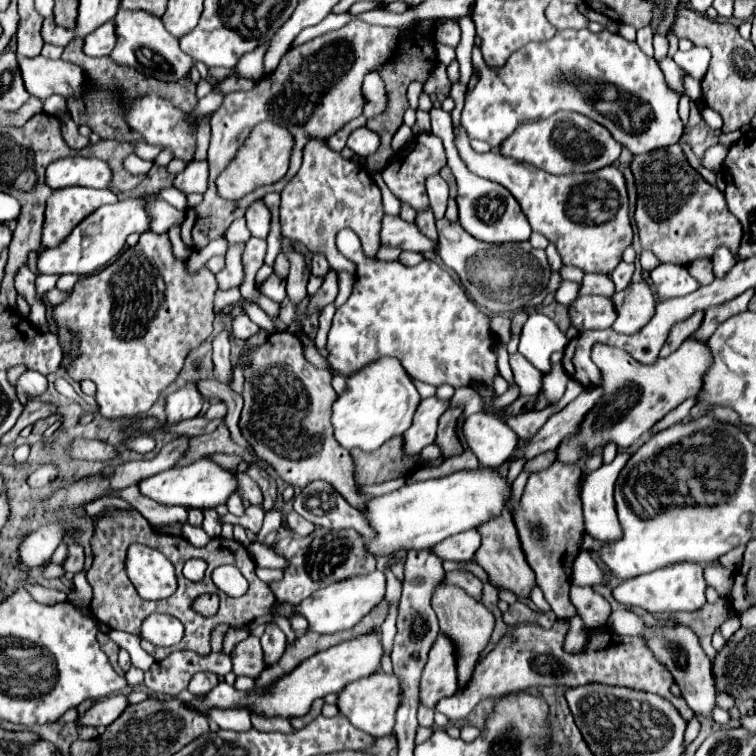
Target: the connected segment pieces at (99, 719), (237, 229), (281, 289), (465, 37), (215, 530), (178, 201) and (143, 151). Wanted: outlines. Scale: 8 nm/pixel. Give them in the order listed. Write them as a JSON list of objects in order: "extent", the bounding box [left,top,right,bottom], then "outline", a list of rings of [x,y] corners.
[{"extent":[78,694,126,728],"outline":[[[116,694],[116,696],[108,696],[102,698],[100,702],[96,702],[92,708],[88,708],[80,718],[78,718],[78,726],[82,728],[98,728],[98,726],[110,726],[126,708],[126,694]]]},{"extent":[226,218,252,244],"outline":[[[244,218],[234,220],[232,226],[230,226],[228,232],[226,232],[226,240],[228,240],[230,244],[242,244],[242,242],[246,242],[250,236],[252,236],[252,234],[248,232],[248,226],[246,226],[246,220],[244,220]]]},{"extent":[262,272,286,302],"outline":[[[272,272],[264,284],[262,284],[262,294],[266,292],[268,298],[276,300],[276,302],[282,302],[286,298],[286,280],[280,278],[276,272]]]},{"extent":[456,16,474,84],"outline":[[[462,16],[458,20],[460,28],[462,28],[462,40],[458,44],[458,54],[456,54],[456,60],[460,62],[460,82],[468,84],[470,76],[472,76],[472,48],[474,48],[474,24],[472,24],[472,18],[470,16]]]},{"extent":[202,509,222,538],"outline":[[[214,509],[204,511],[202,528],[211,538],[219,537],[221,534],[222,524],[219,517],[219,514]]]},{"extent":[158,187,187,210],"outline":[[[174,187],[162,188],[158,195],[179,210],[187,208],[187,197]]]},{"extent":[134,142,161,161],"outline":[[[134,142],[134,154],[140,158],[148,161],[154,161],[154,159],[161,152],[157,146],[150,146],[146,143]]]}]

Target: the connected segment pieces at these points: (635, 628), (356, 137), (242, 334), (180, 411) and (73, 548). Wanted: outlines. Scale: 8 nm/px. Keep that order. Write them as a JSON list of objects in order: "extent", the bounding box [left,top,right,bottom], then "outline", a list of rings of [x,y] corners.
[{"extent":[608,608,646,634],"outline":[[[616,608],[610,614],[608,624],[612,624],[612,628],[616,628],[616,632],[620,634],[636,634],[636,632],[646,632],[644,624],[640,624],[640,618],[634,616],[632,612],[628,612],[626,608]]]},{"extent":[348,126,380,158],"outline":[[[366,126],[356,128],[356,130],[350,134],[350,138],[348,138],[348,148],[350,148],[356,156],[362,156],[362,158],[374,154],[374,152],[378,150],[378,146],[380,146],[380,136],[378,136],[376,132],[368,130]]]},{"extent":[234,314,260,340],"outline":[[[246,314],[234,318],[234,336],[242,338],[242,340],[248,340],[248,338],[252,338],[254,334],[258,334],[258,330],[260,330],[260,326],[254,324]]]},{"extent":[166,382,204,422],"outline":[[[188,382],[184,388],[176,390],[174,394],[170,394],[166,398],[166,414],[170,422],[176,420],[186,420],[186,418],[194,418],[200,414],[204,404],[202,394],[198,392],[196,382]]]},{"extent":[62,542,84,574],"outline":[[[68,542],[68,556],[66,556],[62,568],[66,572],[72,572],[72,574],[76,574],[76,572],[80,572],[84,568],[84,550],[82,550],[80,544]]]}]

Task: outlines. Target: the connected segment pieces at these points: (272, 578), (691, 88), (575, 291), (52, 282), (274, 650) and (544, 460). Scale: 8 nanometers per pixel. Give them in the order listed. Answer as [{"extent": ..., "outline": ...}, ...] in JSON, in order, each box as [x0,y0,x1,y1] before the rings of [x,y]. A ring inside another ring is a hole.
[{"extent":[256,568,284,582],"outline":[[[258,568],[256,574],[258,574],[258,578],[262,582],[278,582],[284,576],[284,572],[282,570],[276,570],[276,568]]]},{"extent":[683,76,701,101],"outline":[[[686,76],[683,79],[683,85],[686,90],[686,94],[693,100],[697,101],[701,98],[701,84],[699,80]]]},{"extent":[556,280,580,306],"outline":[[[564,280],[562,286],[560,286],[558,292],[556,292],[556,302],[568,306],[568,304],[572,304],[572,302],[578,298],[578,294],[580,294],[580,284],[576,284],[576,282],[566,282],[566,280]]]},{"extent":[36,275,59,299],"outline":[[[38,275],[36,278],[37,297],[42,299],[43,295],[55,288],[59,275]]]},{"extent":[260,622,286,664],"outline":[[[266,622],[266,630],[264,630],[260,642],[262,642],[262,648],[264,648],[266,664],[274,664],[284,654],[286,636],[274,622]]]},{"extent":[524,452,554,474],"outline":[[[546,452],[546,454],[540,454],[540,456],[532,458],[532,460],[528,460],[524,464],[524,470],[530,472],[530,474],[534,474],[534,472],[540,472],[540,470],[548,468],[552,462],[554,462],[554,452]]]}]

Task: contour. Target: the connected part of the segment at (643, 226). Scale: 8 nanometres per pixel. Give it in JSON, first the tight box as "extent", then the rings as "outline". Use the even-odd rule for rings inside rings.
{"extent":[632,144,742,266],"outline":[[[678,144],[652,150],[632,158],[632,172],[638,188],[636,226],[642,248],[652,250],[660,262],[688,266],[696,258],[710,258],[716,246],[728,246],[732,254],[740,244],[742,228],[728,212],[724,192],[710,186],[690,164]]]}

